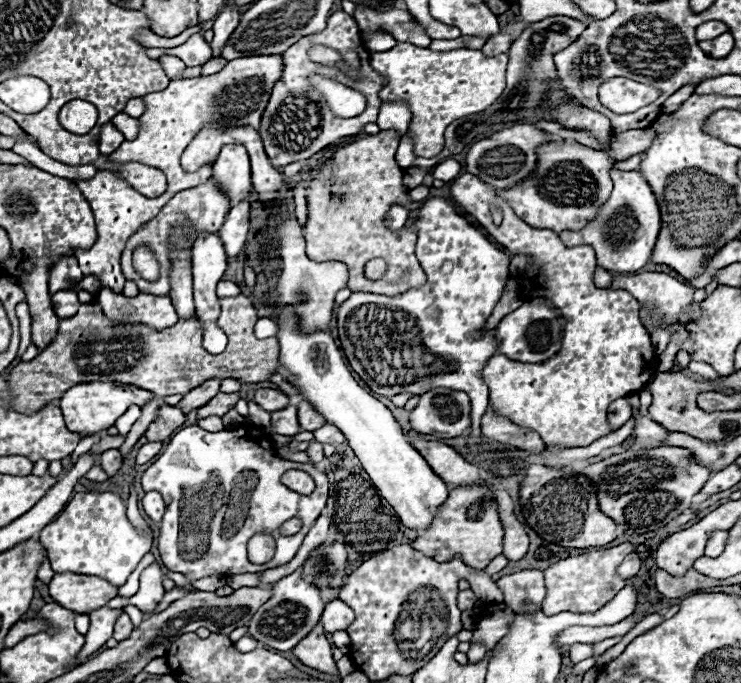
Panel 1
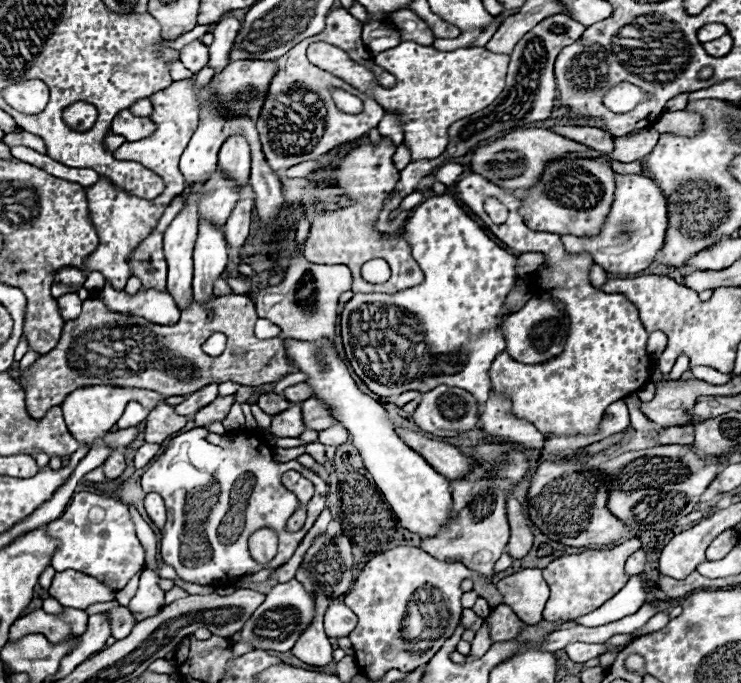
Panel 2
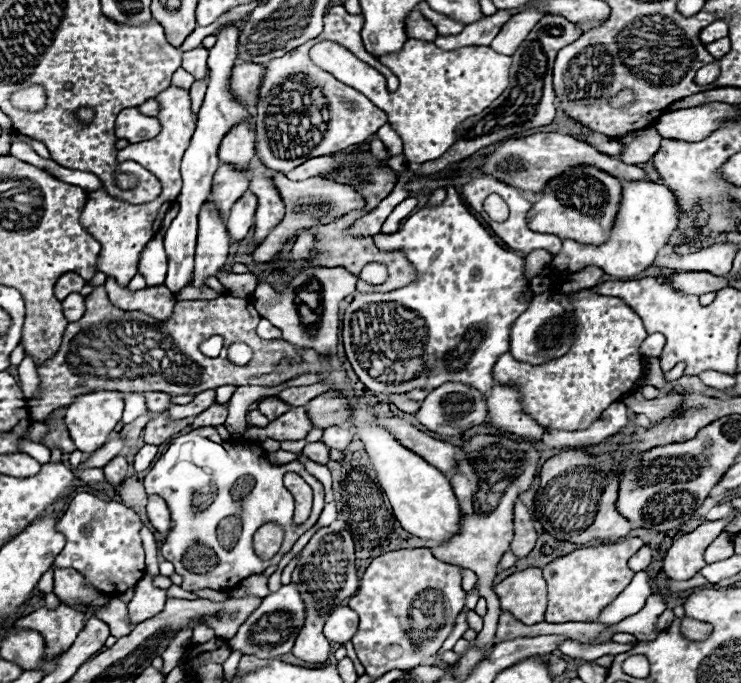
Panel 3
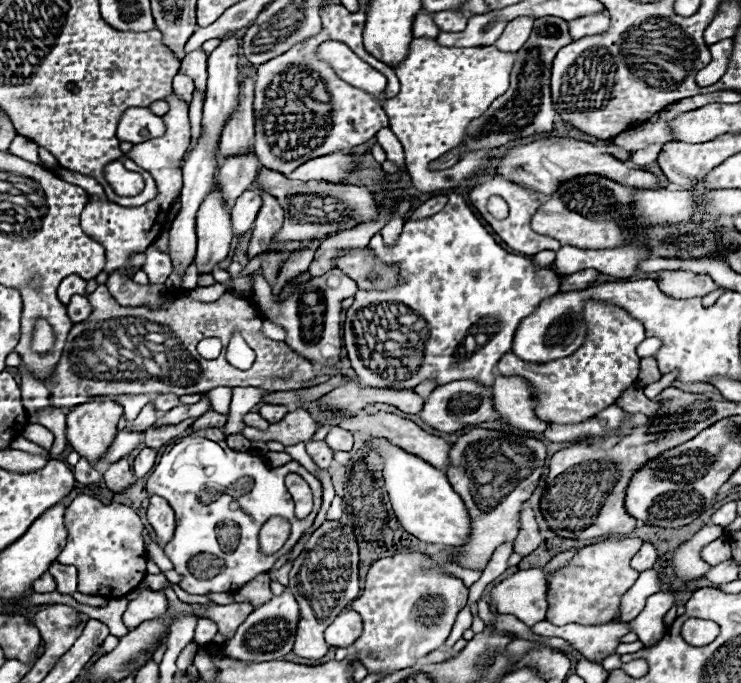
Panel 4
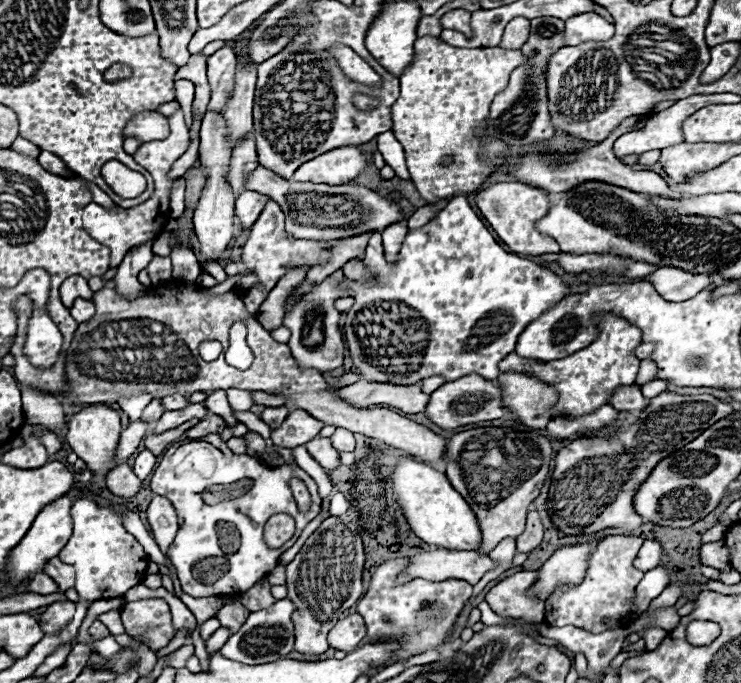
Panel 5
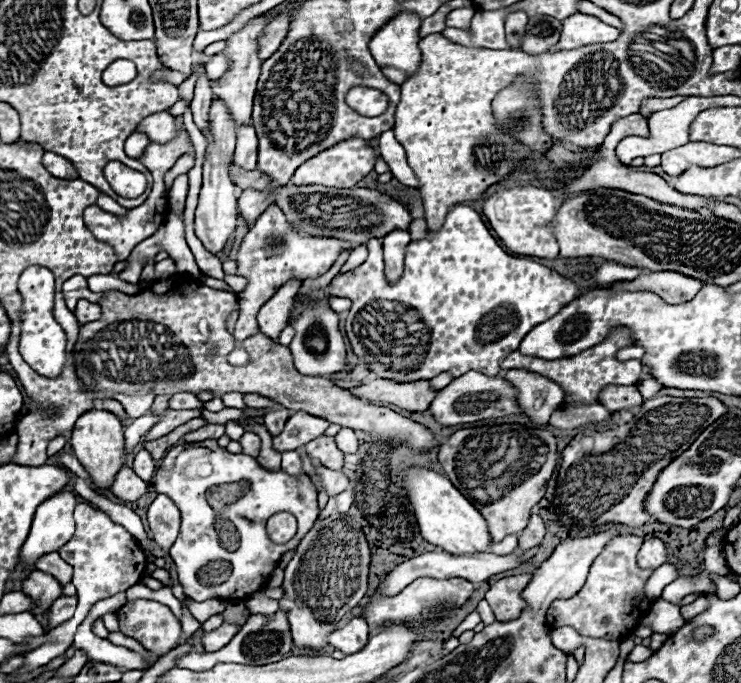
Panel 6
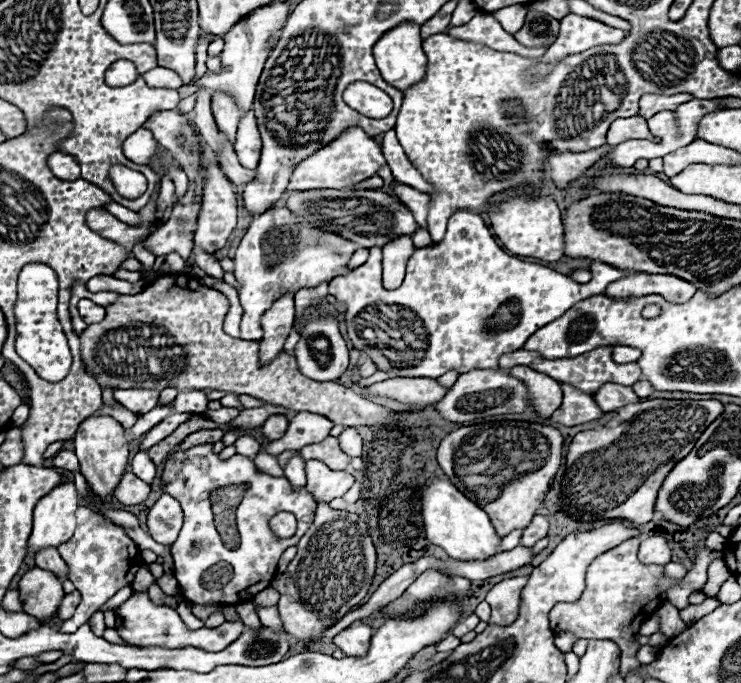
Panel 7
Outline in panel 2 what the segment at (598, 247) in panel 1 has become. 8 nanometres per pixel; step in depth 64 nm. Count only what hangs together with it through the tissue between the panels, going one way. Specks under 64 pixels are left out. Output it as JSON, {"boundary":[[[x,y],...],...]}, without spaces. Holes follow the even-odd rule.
{"boundary":[[[614,174],[616,192],[612,208],[596,236],[570,236],[564,234],[562,243],[570,254],[590,252],[594,262],[612,274],[638,274],[654,262],[656,252],[664,244],[664,234],[668,228],[666,198],[660,188],[644,174]]]}

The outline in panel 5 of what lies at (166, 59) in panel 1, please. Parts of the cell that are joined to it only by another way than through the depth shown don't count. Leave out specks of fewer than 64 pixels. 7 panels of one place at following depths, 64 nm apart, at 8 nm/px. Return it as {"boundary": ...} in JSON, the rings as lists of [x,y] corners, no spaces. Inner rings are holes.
{"boundary":[[[176,80],[176,100],[184,110],[185,122],[189,129],[193,122],[192,100],[194,100],[194,84],[188,80]]]}

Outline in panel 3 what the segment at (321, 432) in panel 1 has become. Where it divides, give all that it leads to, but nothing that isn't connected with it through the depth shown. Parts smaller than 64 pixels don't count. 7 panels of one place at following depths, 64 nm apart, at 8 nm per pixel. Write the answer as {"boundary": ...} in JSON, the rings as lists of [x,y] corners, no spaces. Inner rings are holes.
{"boundary":[[[332,426],[332,428],[326,428],[324,434],[322,434],[322,442],[330,448],[338,448],[338,450],[344,450],[352,440],[352,432],[344,426]]]}

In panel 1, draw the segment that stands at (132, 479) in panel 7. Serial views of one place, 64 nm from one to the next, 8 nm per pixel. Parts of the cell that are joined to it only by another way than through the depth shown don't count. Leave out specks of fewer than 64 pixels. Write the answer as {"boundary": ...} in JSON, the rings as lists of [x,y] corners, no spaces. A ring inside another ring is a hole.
{"boundary":[[[104,450],[100,454],[100,466],[102,470],[108,474],[108,476],[114,476],[120,466],[122,466],[122,458],[120,458],[120,452],[118,450]]]}

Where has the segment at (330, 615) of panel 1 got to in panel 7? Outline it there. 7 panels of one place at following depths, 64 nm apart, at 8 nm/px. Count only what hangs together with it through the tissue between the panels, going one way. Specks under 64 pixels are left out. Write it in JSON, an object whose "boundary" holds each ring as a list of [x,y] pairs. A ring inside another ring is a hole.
{"boundary":[[[354,622],[344,632],[336,634],[332,642],[346,654],[346,656],[364,656],[368,652],[368,644],[372,638],[372,628],[364,622]]]}

